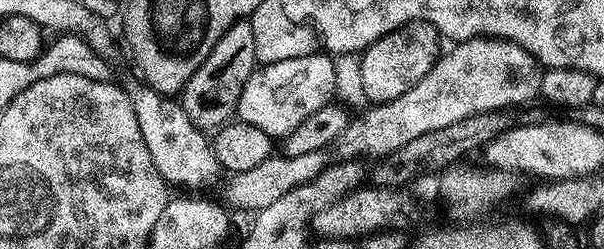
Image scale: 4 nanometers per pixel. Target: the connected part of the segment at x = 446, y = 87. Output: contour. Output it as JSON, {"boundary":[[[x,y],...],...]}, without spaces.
{"boundary":[[[465,39],[457,42],[456,47],[452,52],[441,54],[436,60],[436,64],[430,69],[430,73],[426,73],[426,77],[422,77],[422,81],[418,81],[418,85],[414,85],[410,89],[406,89],[406,93],[402,93],[402,97],[394,97],[388,103],[377,103],[369,106],[369,111],[364,111],[360,116],[351,118],[348,122],[348,128],[342,132],[338,140],[338,148],[340,147],[341,156],[349,156],[353,153],[360,153],[356,151],[365,151],[368,155],[378,155],[377,157],[385,157],[391,154],[392,151],[401,149],[406,145],[408,141],[419,137],[430,130],[445,129],[448,125],[452,125],[455,122],[462,121],[463,118],[474,117],[475,114],[485,114],[488,111],[503,112],[506,107],[516,107],[519,103],[528,103],[533,98],[537,98],[540,89],[540,77],[542,74],[541,68],[538,66],[536,58],[533,55],[526,53],[524,49],[514,45],[513,43],[507,43],[504,39]]]}

